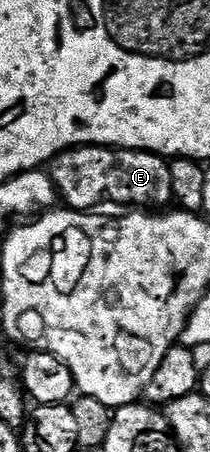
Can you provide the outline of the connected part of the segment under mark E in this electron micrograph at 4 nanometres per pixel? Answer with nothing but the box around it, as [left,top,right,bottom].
[49,145,174,210]

